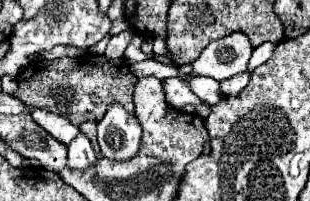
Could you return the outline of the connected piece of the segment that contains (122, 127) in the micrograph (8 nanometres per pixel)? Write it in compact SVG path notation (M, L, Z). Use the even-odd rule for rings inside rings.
M111 104L105 112L105 116L97 122L97 142L101 148L101 154L109 160L129 160L139 152L139 144L141 144L141 126L139 120L135 118L135 114L127 112L121 104Z

